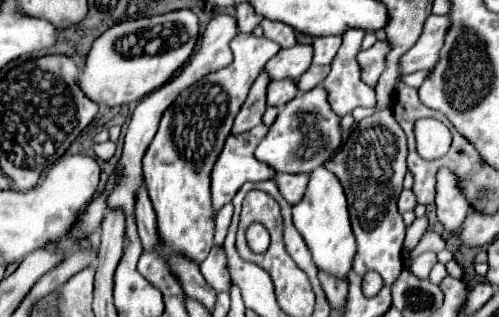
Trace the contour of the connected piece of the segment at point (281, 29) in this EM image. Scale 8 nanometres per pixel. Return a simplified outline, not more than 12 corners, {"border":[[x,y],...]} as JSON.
{"border":[[264,19],[264,37],[282,47],[296,45],[296,33],[282,21]]}

